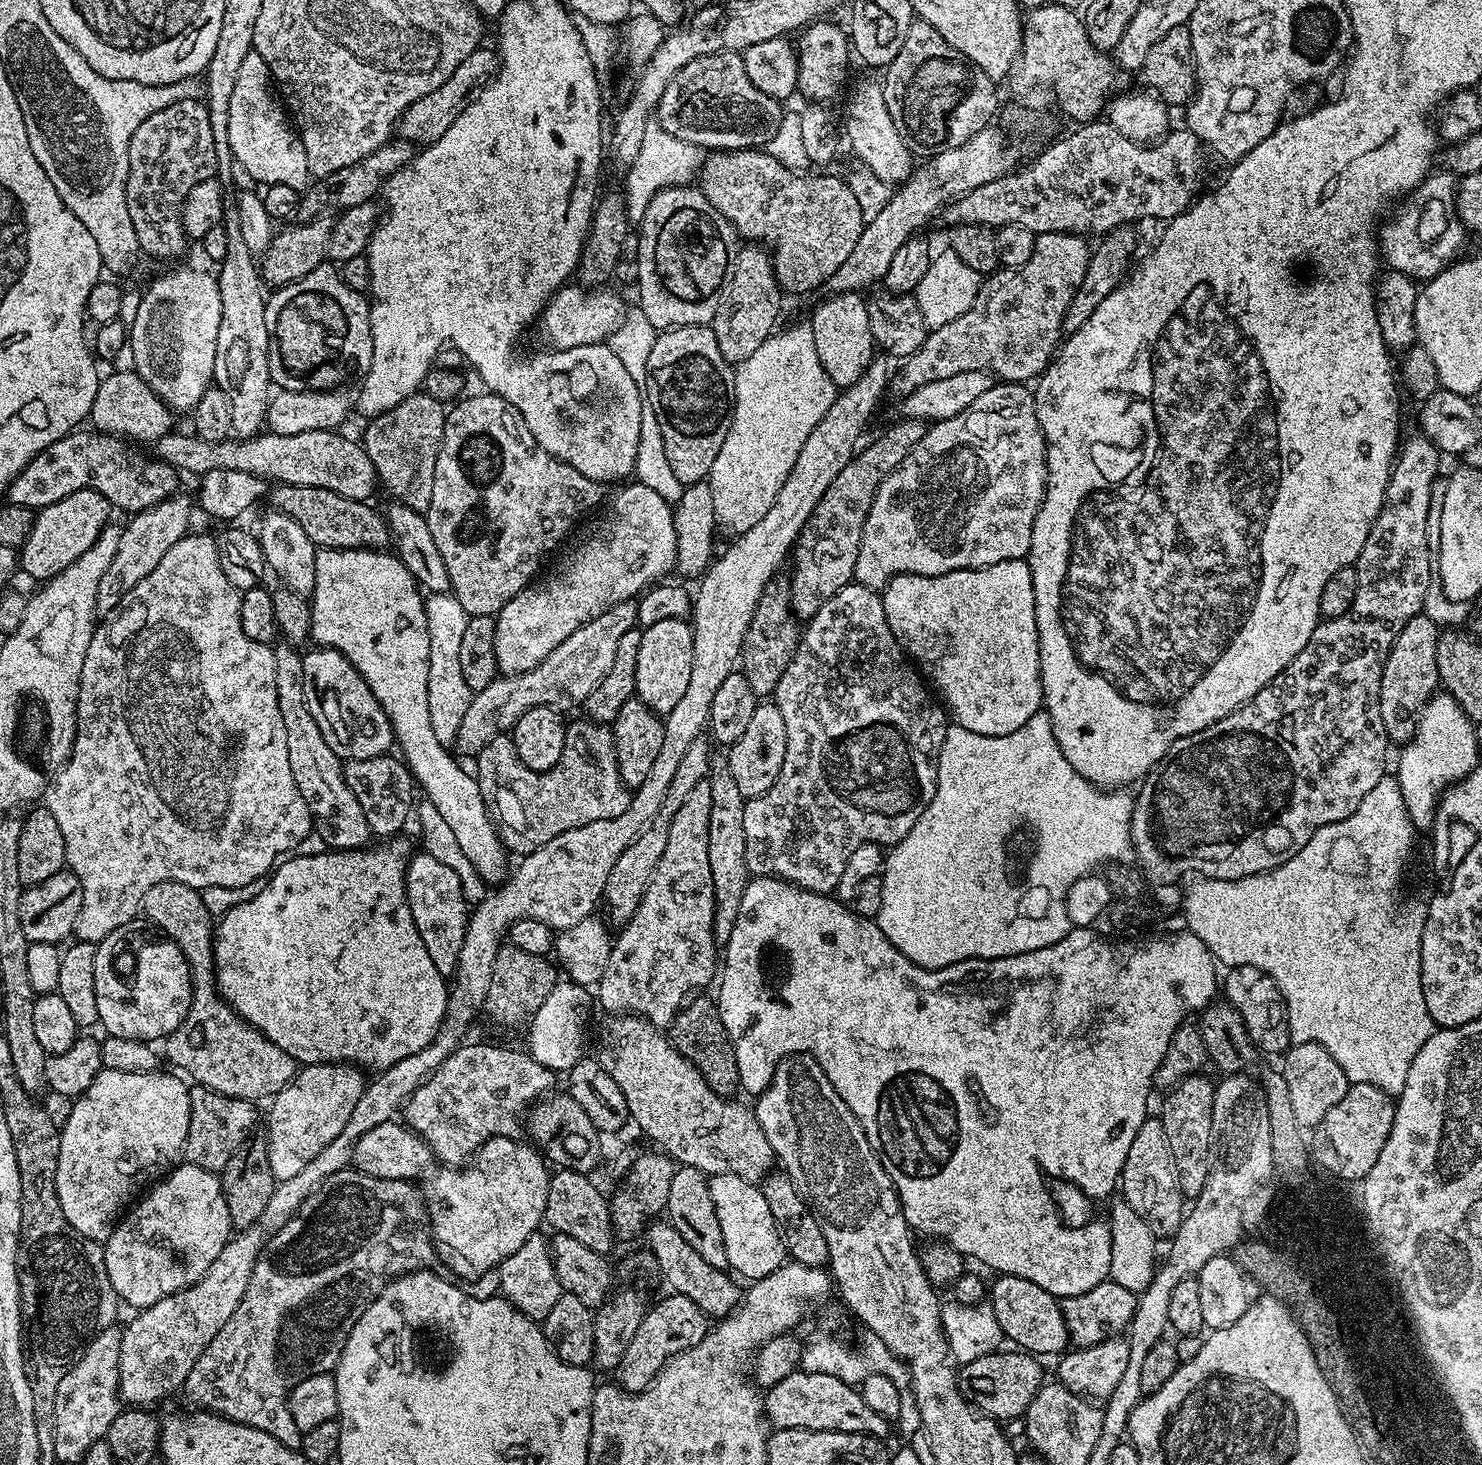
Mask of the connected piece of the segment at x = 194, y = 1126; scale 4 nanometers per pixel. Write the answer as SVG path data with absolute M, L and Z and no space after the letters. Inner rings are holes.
M189 1087L190 1126L184 1143L184 1160L207 1172L223 1173L226 1162L257 1131L256 1107L251 1100L230 1098L209 1088Z

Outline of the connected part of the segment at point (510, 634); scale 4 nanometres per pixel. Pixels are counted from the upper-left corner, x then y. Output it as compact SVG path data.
M627 484L613 498L612 505L611 500L607 505L608 520L586 533L565 554L564 568L533 579L496 613L494 658L503 675L517 676L534 670L574 630L598 618L610 606L639 597L677 567L673 505L647 486Z

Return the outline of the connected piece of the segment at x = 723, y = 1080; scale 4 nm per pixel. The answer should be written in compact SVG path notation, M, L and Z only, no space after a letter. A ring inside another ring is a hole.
M708 994L693 995L677 1012L670 1025L670 1039L679 1052L698 1069L702 1078L706 1078L708 1085L719 1096L728 1098L735 1093L732 1091L740 1088L734 1046L726 1034L726 1026L722 1026L715 999L711 995L704 995Z

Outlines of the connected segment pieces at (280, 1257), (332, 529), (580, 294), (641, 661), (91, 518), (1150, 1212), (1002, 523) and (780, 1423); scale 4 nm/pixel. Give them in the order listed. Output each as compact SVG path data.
M355 1170L339 1172L316 1189L278 1231L267 1237L238 1310L214 1334L214 1342L202 1350L184 1380L182 1392L188 1395L190 1403L196 1404L192 1406L266 1430L266 1434L278 1438L288 1448L299 1449L302 1433L292 1421L288 1394L298 1382L314 1374L335 1373L350 1330L354 1330L358 1318L362 1318L389 1280L427 1269L431 1265L428 1263L437 1259L435 1247L420 1237L416 1225L426 1216L426 1200L416 1186L406 1180L383 1180Z
M276 484L271 489L271 507L277 512L290 514L302 530L306 530L306 538L321 548L374 548L384 550L390 544L390 529L387 515L371 503L354 498L342 498L342 494L334 494L334 490L326 490L318 486L294 486L293 484Z
M565 286L544 305L543 312L538 317L540 336L547 347L552 350L565 352L571 348L585 346L600 346L608 337L622 326L626 315L624 300L616 292L607 292L607 287L601 286L589 290L583 286Z
M666 618L666 622L654 622L654 626L643 629L642 646L638 650L635 699L647 704L657 714L667 714L674 710L674 706L678 706L678 701L686 691L686 685L690 683L690 662L694 662L694 638L692 625L687 619Z
M83 488L62 502L54 502L50 506L39 509L34 518L34 526L26 538L26 542L18 549L18 568L21 573L33 576L37 582L47 582L58 575L66 566L70 566L100 537L100 531L109 527L108 499L98 494L92 488Z
M1158 1118L1144 1121L1142 1130L1134 1134L1134 1143L1130 1146L1130 1154L1126 1154L1126 1162L1120 1171L1119 1191L1124 1191L1123 1199L1150 1226L1157 1237L1171 1238L1175 1236L1180 1223L1184 1221L1186 1197L1178 1186L1178 1170L1174 1166L1174 1158L1170 1158L1170 1142L1166 1142L1166 1134L1162 1122Z
M996 382L982 398L977 398L962 410L962 414L954 414L954 418L935 421L925 431L922 442L914 446L910 454L906 454L904 463L894 469L878 486L876 497L872 499L870 514L862 530L862 542L858 546L858 562L856 563L855 583L865 584L867 588L883 589L892 579L902 574L922 574L923 576L941 576L967 568L985 568L994 566L1003 560L1023 560L1030 550L1030 534L1034 530L1034 518L1044 501L1044 487L1048 485L1048 467L1046 466L1046 446L1044 435L1038 426L1036 413L1036 397L1031 387L1020 382Z
M803 1370L791 1372L773 1388L767 1389L762 1399L765 1417L769 1425L776 1430L782 1428L834 1430L884 1438L890 1426L890 1420L867 1406L853 1385L834 1378L834 1374L818 1374Z

